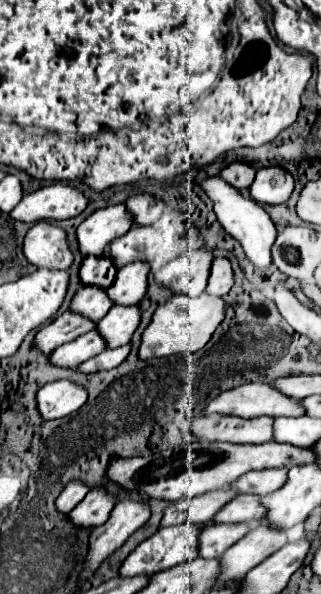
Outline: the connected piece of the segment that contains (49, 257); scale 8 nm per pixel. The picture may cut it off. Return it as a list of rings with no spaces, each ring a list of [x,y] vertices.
[[[50,222],[32,224],[24,238],[22,252],[32,266],[46,270],[66,270],[74,260],[66,242],[66,232]]]

